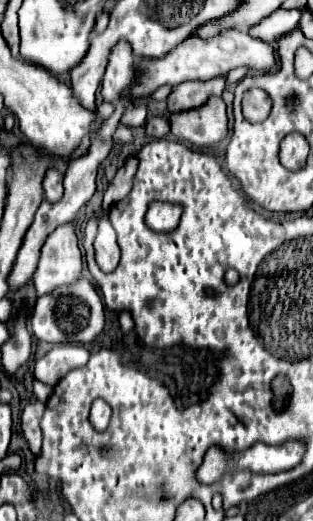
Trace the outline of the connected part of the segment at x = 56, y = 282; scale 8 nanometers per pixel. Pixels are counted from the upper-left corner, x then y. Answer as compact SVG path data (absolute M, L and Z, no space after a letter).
M66 223L48 235L32 281L38 295L46 295L58 287L74 285L80 277L82 253L78 249L74 225Z

